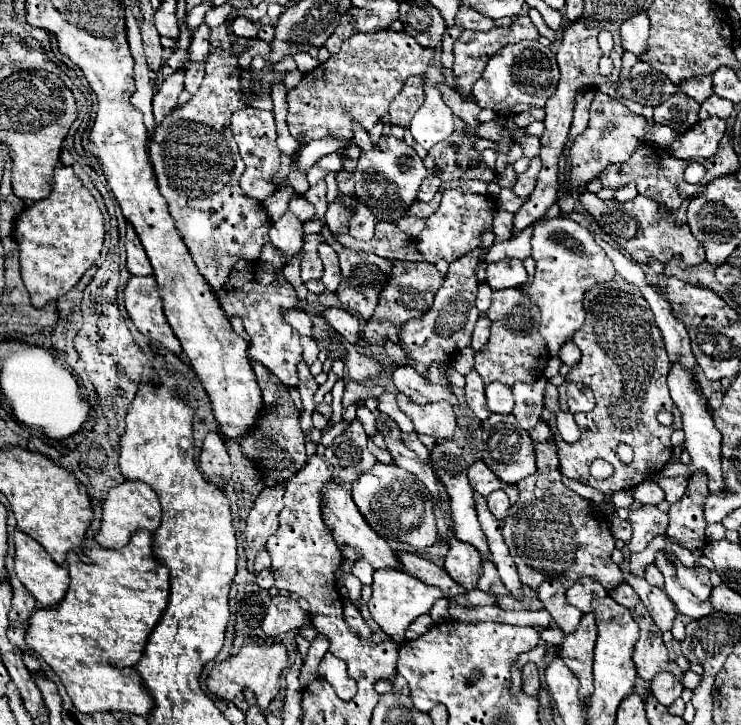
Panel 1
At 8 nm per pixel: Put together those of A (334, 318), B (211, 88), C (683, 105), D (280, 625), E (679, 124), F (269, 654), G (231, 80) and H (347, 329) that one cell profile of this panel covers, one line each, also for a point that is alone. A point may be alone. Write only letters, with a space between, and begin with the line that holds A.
A H
B G
C E
D
F

